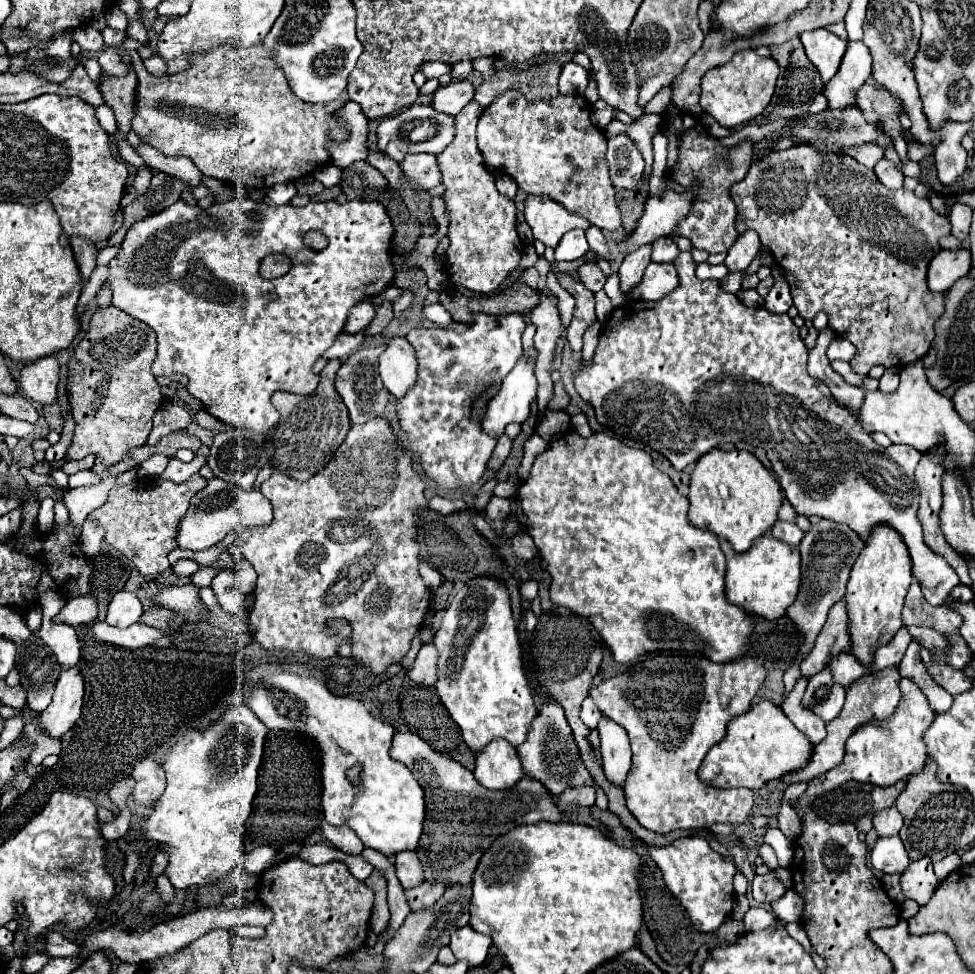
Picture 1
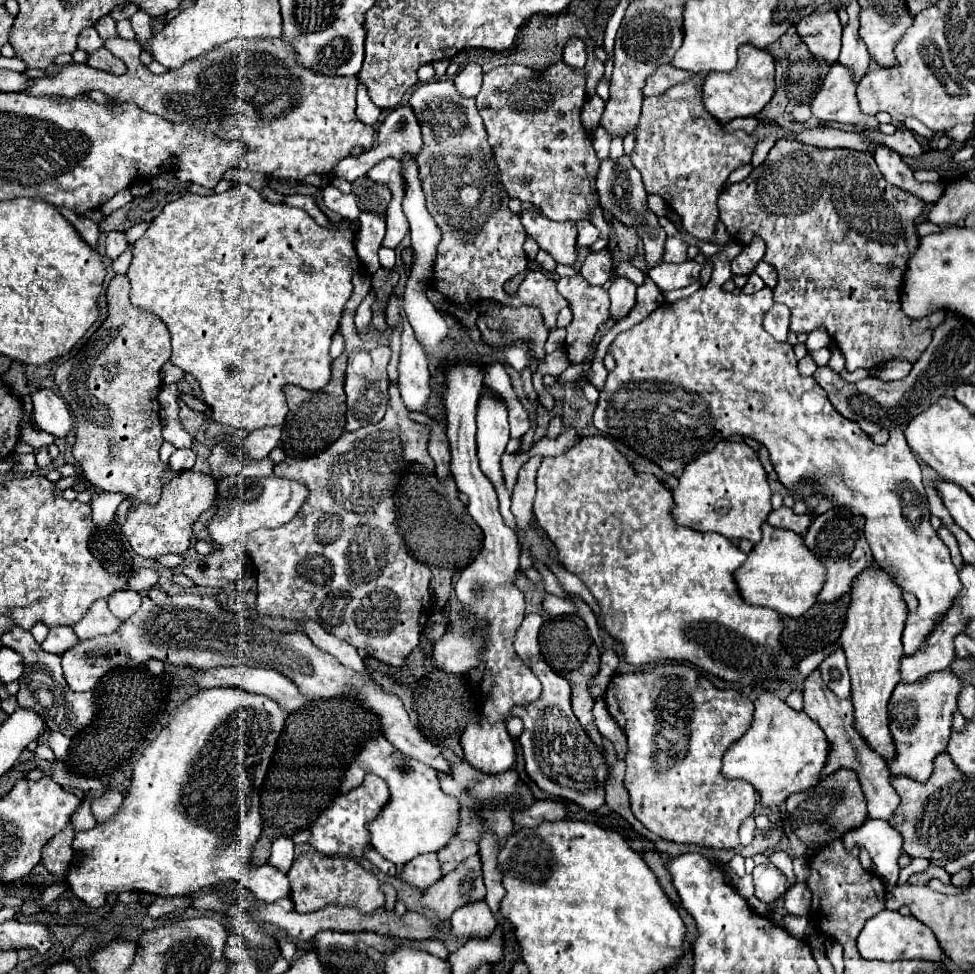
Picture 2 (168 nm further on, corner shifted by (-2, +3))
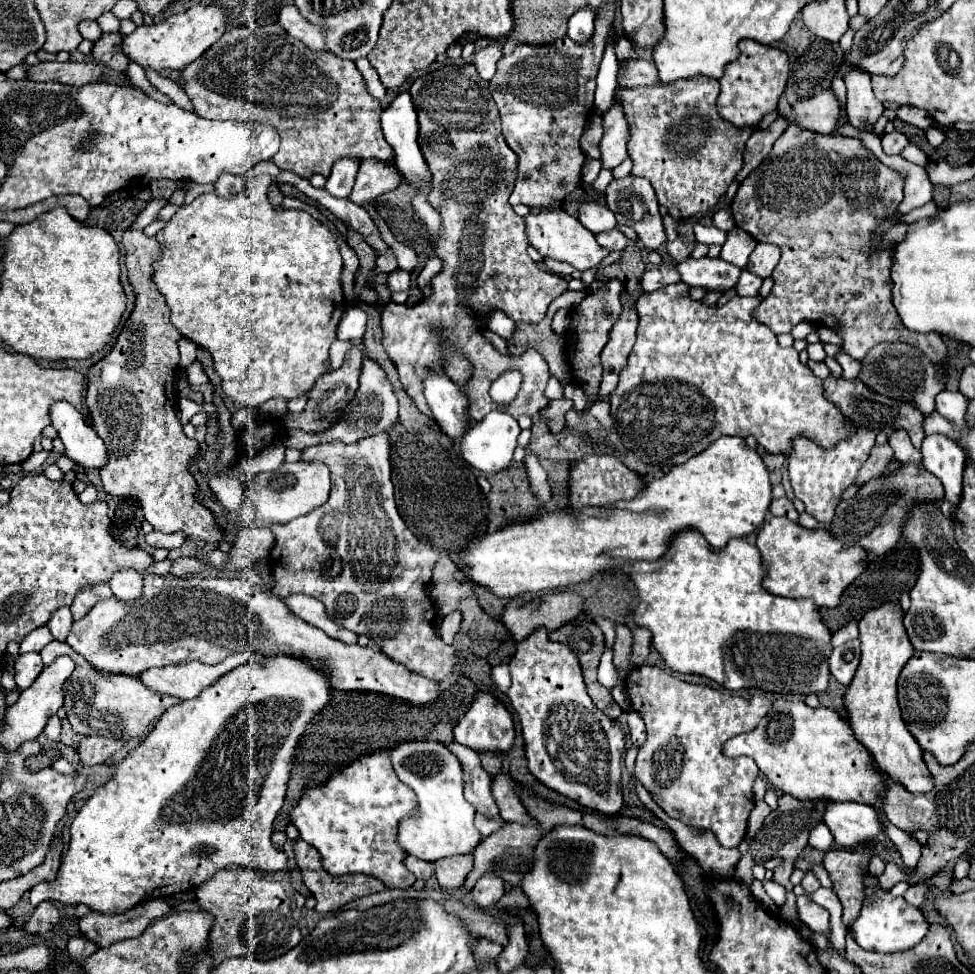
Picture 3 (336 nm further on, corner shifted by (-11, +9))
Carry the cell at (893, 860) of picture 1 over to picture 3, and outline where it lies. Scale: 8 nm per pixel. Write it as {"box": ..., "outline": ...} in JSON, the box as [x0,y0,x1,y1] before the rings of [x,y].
{"box":[823,801,883,847],"outline":[[[831,801],[831,805],[825,805],[823,821],[841,847],[855,847],[859,843],[875,841],[875,837],[883,831],[881,813],[875,807],[861,803]]]}

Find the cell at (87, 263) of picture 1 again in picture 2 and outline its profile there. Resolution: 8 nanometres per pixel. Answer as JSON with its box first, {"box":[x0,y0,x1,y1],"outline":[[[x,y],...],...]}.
{"box":[60,209,100,249],"outline":[[[60,209],[60,213],[66,217],[66,221],[70,221],[70,225],[78,231],[78,235],[92,247],[96,249],[98,247],[98,237],[100,237],[100,229],[94,221],[86,219],[86,217],[80,217],[80,215],[74,215],[70,209]]]}

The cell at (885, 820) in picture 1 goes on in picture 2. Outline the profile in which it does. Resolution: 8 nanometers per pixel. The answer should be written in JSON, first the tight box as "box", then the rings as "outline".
{"box":[804,667,900,821],"outline":[[[818,667],[804,679],[804,713],[808,713],[810,719],[820,723],[822,731],[826,733],[826,739],[832,745],[830,759],[828,759],[828,765],[826,765],[824,773],[830,775],[836,769],[856,771],[858,779],[860,779],[860,785],[862,785],[862,791],[864,791],[864,797],[868,801],[868,817],[888,821],[894,815],[894,811],[898,809],[900,797],[894,791],[894,787],[890,785],[890,775],[888,775],[886,763],[882,761],[882,757],[872,747],[868,747],[864,737],[854,727],[852,701],[850,699],[840,699],[832,691],[828,691],[828,687],[824,687],[824,683],[822,683],[822,675],[820,675]]]}

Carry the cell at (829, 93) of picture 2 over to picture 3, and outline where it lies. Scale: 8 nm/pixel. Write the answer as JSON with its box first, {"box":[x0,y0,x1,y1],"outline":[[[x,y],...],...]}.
{"box":[783,89,839,133],"outline":[[[831,89],[817,93],[815,97],[791,103],[791,113],[783,115],[789,123],[795,123],[799,129],[815,133],[831,133],[837,125],[839,103]]]}

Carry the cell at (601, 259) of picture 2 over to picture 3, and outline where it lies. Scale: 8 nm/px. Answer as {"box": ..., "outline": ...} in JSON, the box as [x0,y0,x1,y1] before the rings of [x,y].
{"box":[595,227,629,251],"outline":[[[617,227],[611,229],[611,231],[605,231],[605,233],[597,233],[595,237],[597,237],[599,245],[603,245],[609,251],[621,251],[629,243],[629,239]]]}

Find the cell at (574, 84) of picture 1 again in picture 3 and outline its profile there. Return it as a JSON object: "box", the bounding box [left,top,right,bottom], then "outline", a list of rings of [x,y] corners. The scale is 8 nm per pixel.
{"box":[567,7,595,43],"outline":[[[581,7],[577,9],[571,17],[569,17],[569,23],[567,23],[567,37],[571,37],[575,43],[583,43],[583,41],[589,41],[589,37],[593,35],[593,25],[595,21],[595,11],[591,7]]]}

